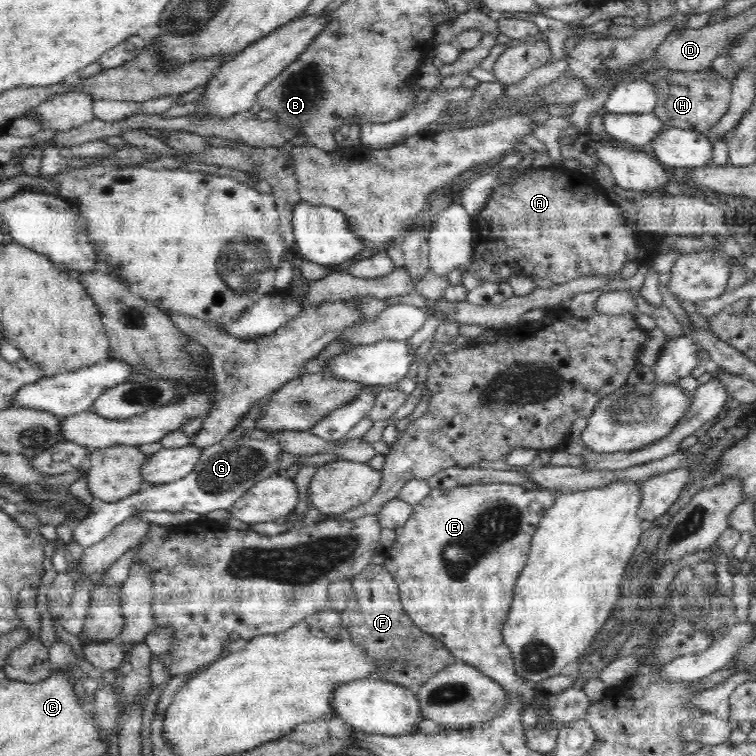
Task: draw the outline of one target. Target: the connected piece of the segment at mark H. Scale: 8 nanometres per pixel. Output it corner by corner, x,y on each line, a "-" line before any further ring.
714,69
698,72
674,71
671,75
659,79
653,84
658,102
654,113
666,127
683,128
706,134
728,110
731,100
730,84
728,79
720,78

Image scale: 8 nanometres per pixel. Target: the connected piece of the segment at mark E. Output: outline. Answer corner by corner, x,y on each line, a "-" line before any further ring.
474,483
469,485
460,485
451,489
432,489
426,498
422,498
420,502
416,502
413,506
412,516
406,520
406,524
395,529
396,538
393,544
387,548
384,556
387,558
384,565
391,573
393,580
398,587
400,602
402,603
405,613
414,621
414,624
425,633
433,636
434,639
440,640
444,646
450,650
454,658
458,662
468,663
480,669
486,676
493,678
507,693
520,693
522,700
526,701
527,707
541,703
540,699
543,695
532,688
529,688
527,681
521,679
514,670
512,653
504,644
501,628
507,619
509,608
512,604
514,596
515,584
520,576
520,572
524,568
531,547
532,537
535,535
536,529
539,527
540,521
543,519
544,513
554,504
556,500
555,492
549,488
541,487
540,490
528,490
517,484
506,483

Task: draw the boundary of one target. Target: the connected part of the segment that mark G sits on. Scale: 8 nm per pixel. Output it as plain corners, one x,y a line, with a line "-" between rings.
229,434
219,444
202,450
200,460
188,476
165,485
144,486
140,491
116,500
115,503
98,501
96,510
72,528
72,542
78,542
84,547
96,544
104,540
114,526
122,524
124,520
138,512
190,510
205,516
212,510
230,510
231,506
234,506
234,503
256,482
278,474
278,458
282,454
284,454
282,444
276,440
252,440
252,438
237,440

